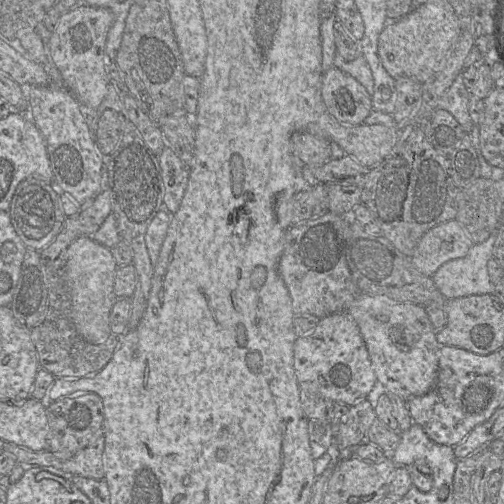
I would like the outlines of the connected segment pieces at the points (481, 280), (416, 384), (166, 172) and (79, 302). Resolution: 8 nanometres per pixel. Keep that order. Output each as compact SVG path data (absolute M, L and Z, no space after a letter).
M496 232L479 244L474 244L463 258L450 260L438 268L431 277L446 299L470 295L492 294L487 263L492 258Z
M361 294L345 311L354 319L366 344L377 384L404 400L421 396L435 385L438 374L437 330L424 306Z
M167 146L159 154L159 164L164 184L164 209L174 214L185 194L190 168Z
M90 237L76 239L67 249L64 279L71 295L72 318L79 334L90 343L100 343L112 333L109 317L117 299L114 293L117 268L111 250Z

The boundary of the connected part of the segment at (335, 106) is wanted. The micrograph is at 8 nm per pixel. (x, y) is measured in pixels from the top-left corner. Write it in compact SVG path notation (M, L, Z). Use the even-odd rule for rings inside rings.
M334 66L323 72L321 96L330 115L348 126L365 124L373 109L371 94L364 86Z

